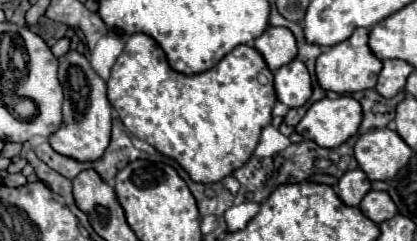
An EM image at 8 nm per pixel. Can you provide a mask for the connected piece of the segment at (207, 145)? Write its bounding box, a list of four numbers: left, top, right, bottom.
[108,33,276,183]

